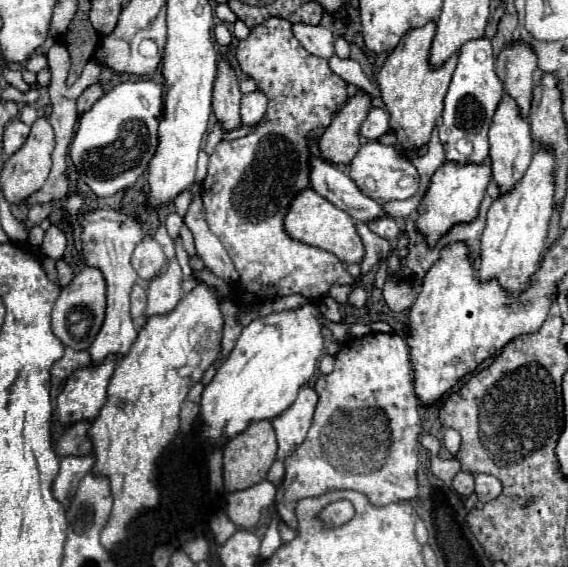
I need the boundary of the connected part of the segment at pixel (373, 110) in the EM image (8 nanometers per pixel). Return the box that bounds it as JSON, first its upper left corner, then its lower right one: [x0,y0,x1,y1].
[359,105,389,141]

